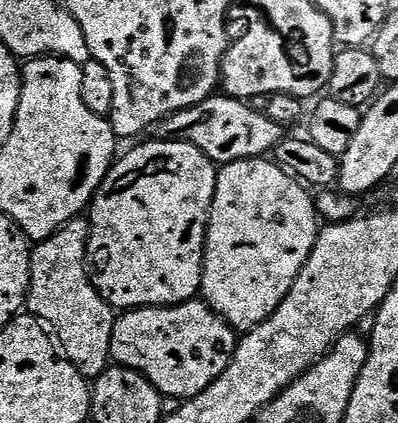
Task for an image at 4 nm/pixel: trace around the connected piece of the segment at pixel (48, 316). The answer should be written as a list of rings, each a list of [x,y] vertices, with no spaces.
[[[87,217],[70,220],[45,242],[35,243],[28,281],[27,313],[39,318],[54,335],[63,357],[89,380],[100,378],[108,371],[112,353],[110,340],[117,315],[114,307],[98,293],[88,272]]]

